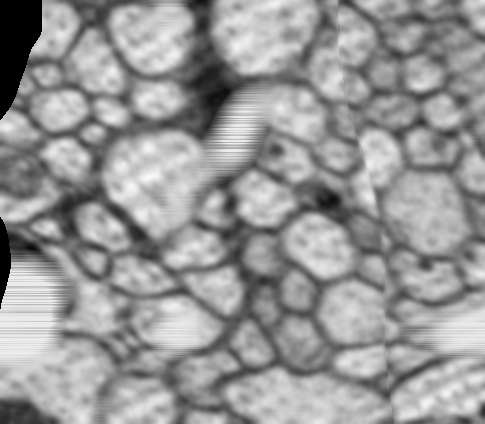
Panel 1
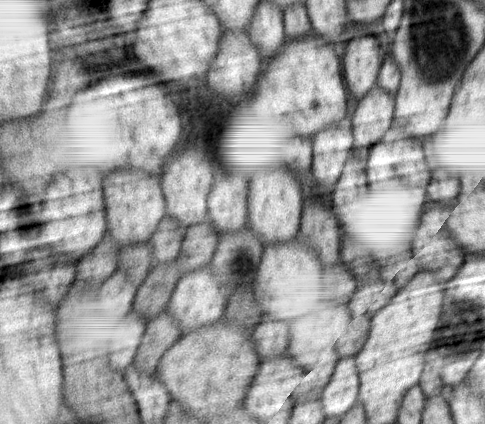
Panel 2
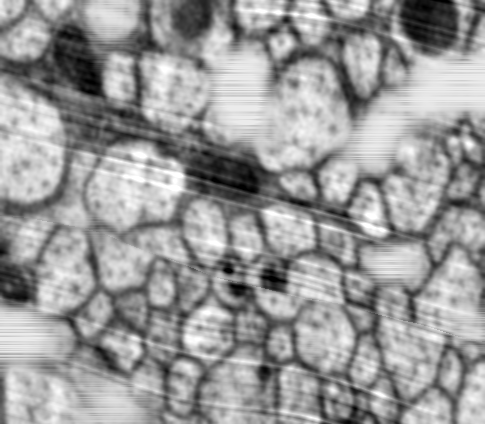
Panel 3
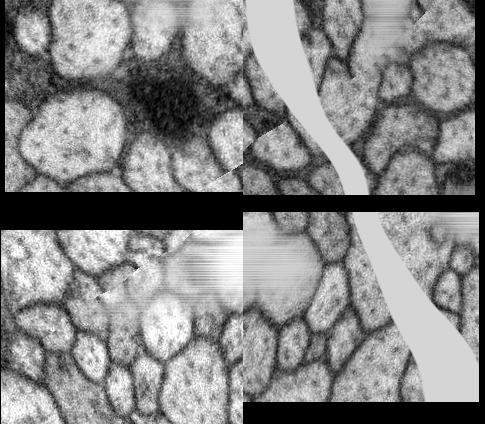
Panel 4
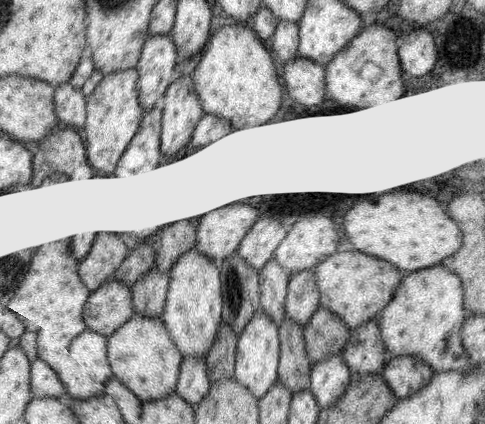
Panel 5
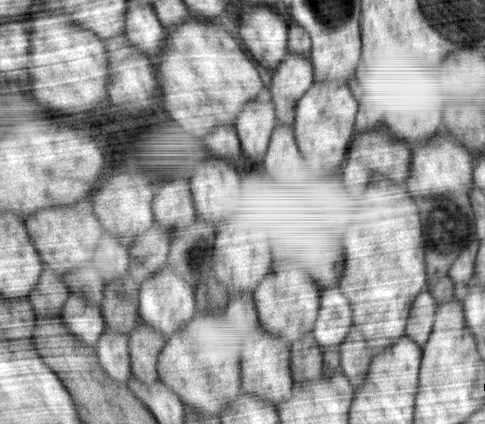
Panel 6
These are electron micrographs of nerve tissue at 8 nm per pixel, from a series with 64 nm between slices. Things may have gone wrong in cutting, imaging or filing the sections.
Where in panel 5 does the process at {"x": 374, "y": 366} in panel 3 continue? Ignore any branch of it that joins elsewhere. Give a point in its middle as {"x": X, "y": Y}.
{"x": 87, "y": 359}

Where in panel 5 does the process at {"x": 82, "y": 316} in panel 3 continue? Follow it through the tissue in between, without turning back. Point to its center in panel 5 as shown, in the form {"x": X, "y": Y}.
{"x": 363, "y": 353}

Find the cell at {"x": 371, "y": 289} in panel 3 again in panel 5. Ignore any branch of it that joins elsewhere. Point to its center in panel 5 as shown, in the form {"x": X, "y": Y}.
{"x": 148, "y": 294}

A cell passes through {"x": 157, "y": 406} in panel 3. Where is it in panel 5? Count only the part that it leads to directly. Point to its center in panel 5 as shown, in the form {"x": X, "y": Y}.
{"x": 302, "y": 415}

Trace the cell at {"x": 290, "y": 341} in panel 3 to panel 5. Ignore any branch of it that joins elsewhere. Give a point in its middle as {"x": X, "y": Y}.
{"x": 193, "y": 382}

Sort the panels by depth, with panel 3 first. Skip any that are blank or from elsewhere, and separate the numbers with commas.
3, 6, 2, 4, 1, 5

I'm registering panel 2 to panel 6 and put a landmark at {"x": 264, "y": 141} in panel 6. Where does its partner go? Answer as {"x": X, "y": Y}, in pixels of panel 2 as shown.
{"x": 335, "y": 174}

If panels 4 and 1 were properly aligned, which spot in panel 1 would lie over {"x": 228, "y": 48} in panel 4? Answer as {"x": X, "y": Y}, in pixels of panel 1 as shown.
{"x": 183, "y": 184}

